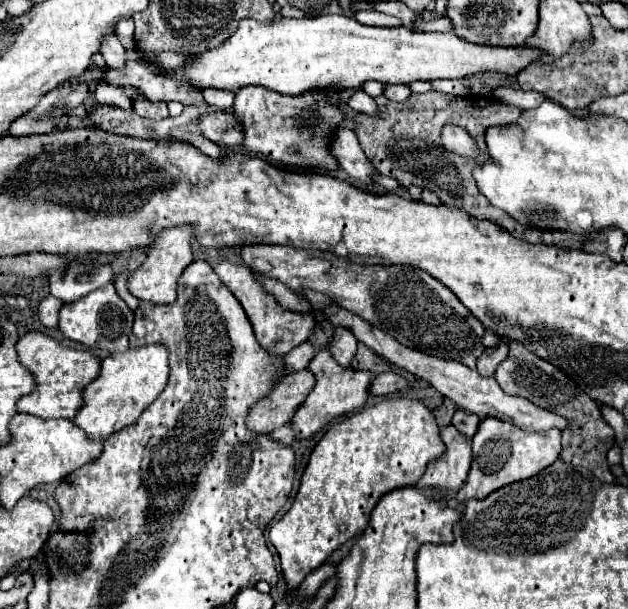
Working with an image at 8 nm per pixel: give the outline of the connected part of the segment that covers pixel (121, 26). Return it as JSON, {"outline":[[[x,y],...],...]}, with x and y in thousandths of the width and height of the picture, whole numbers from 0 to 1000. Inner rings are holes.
{"outline":[[[191,31],[185,38],[185,61],[191,64],[191,71],[201,77],[201,80],[213,80],[213,34],[210,31]]]}

